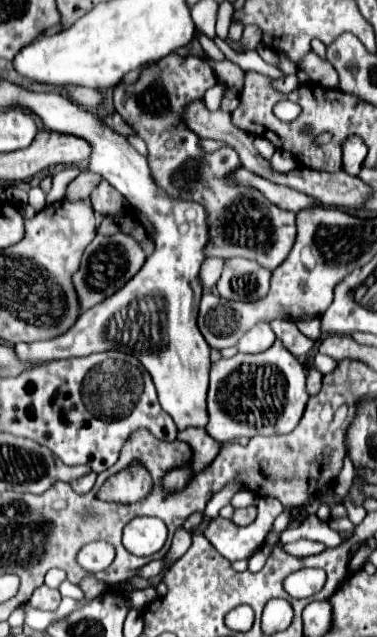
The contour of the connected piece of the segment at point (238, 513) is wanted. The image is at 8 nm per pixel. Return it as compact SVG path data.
M251 505L251 507L243 507L243 509L235 509L231 521L235 525L249 525L249 523L253 523L255 517L257 517L257 507Z

